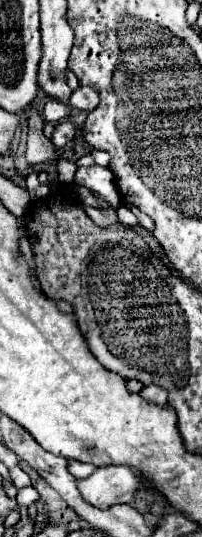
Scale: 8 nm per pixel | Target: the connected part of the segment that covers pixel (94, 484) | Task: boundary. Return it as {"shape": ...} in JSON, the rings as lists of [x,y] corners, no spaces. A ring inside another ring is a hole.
{"shape":[[[124,465],[96,469],[90,477],[78,479],[78,489],[82,497],[98,509],[108,509],[118,503],[130,503],[138,487],[140,479],[130,467]]]}

